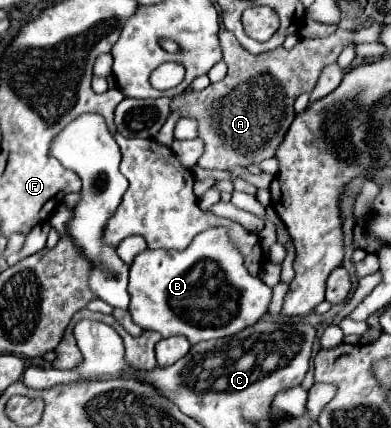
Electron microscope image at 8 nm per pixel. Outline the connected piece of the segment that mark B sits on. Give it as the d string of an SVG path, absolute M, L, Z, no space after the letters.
M209 228L193 238L193 242L185 250L143 250L135 256L129 270L129 286L127 292L131 296L129 312L133 322L143 330L155 330L161 336L185 336L191 344L225 338L241 332L247 326L253 326L265 312L271 302L271 288L261 282L261 278L247 272L243 266L243 256L237 246L231 242L227 228Z

